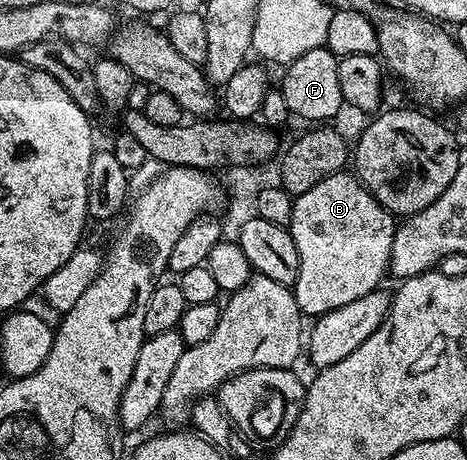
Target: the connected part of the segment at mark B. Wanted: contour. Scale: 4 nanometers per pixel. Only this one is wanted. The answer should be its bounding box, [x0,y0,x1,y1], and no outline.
[290,171,397,315]

